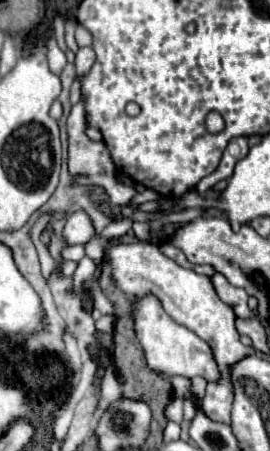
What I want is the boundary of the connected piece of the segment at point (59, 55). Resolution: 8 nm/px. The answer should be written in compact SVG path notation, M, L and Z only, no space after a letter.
M50 30L50 40L48 40L48 64L50 64L50 72L54 72L56 76L60 76L62 70L64 70L64 66L66 66L66 56L64 56L64 52L56 46L54 30Z

